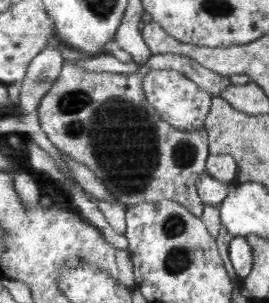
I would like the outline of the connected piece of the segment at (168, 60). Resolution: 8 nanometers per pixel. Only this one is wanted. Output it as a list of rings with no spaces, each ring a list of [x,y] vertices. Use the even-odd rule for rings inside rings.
[[[180,54],[153,55],[131,74],[114,72],[89,72],[76,66],[74,61],[64,61],[61,74],[51,90],[41,98],[37,116],[41,129],[49,140],[76,162],[88,166],[112,198],[126,207],[139,203],[155,203],[161,200],[173,200],[182,204],[189,212],[200,217],[204,204],[197,192],[197,180],[206,174],[207,158],[210,156],[207,131],[203,129],[183,130],[169,122],[163,122],[155,107],[149,104],[142,88],[143,76],[151,69],[175,69],[189,77],[199,88],[206,90],[213,97],[231,86],[231,79],[205,68],[194,58]]]

